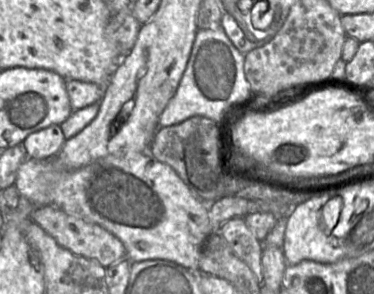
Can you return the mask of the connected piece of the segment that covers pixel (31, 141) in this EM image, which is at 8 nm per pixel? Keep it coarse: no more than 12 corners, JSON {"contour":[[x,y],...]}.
{"contour":[[60,125],[28,135],[28,158],[50,159],[65,141]]}

